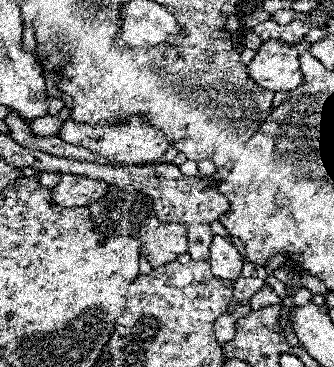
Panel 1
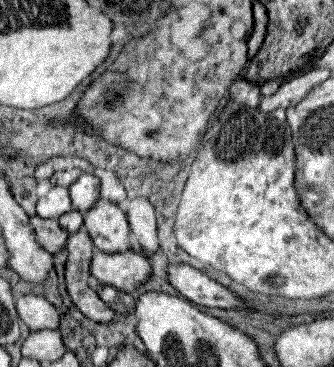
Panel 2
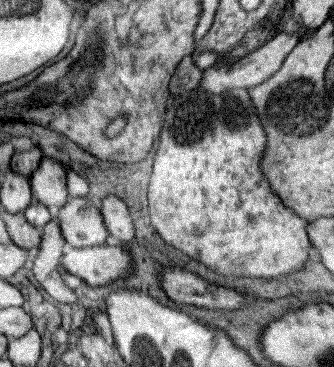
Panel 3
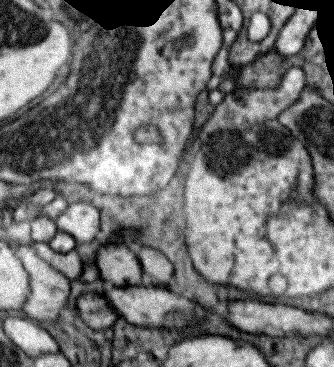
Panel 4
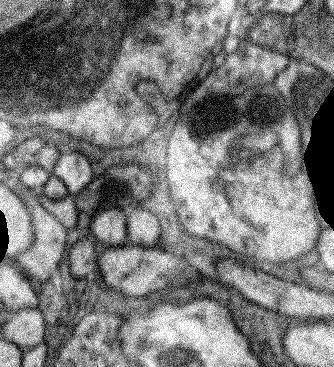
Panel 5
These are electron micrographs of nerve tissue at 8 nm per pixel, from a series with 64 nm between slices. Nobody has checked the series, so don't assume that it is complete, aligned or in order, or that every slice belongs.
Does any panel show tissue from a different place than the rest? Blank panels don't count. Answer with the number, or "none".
1

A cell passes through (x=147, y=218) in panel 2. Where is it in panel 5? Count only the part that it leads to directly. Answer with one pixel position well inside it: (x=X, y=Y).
(x=144, y=228)

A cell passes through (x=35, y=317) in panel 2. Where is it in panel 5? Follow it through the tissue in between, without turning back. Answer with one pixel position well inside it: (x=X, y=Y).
(x=17, y=293)

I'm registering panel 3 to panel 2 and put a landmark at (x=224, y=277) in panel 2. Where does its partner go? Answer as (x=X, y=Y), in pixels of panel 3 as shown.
(x=196, y=266)

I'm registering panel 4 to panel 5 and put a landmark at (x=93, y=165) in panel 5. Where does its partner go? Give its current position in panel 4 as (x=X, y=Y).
(x=102, y=215)

